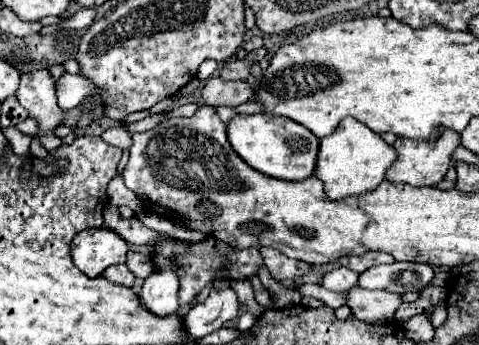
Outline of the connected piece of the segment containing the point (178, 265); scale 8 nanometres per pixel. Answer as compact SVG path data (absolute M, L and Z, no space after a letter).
M208 237L206 241L200 241L200 243L186 243L186 241L156 243L154 251L152 251L152 259L156 263L156 271L172 269L180 275L180 305L184 305L192 297L196 297L210 279L216 279L216 277L246 279L250 275L256 275L258 267L262 265L262 257L256 247L250 247L244 251L234 251L234 249L230 249L230 245L226 245L224 241L216 241L214 237Z

